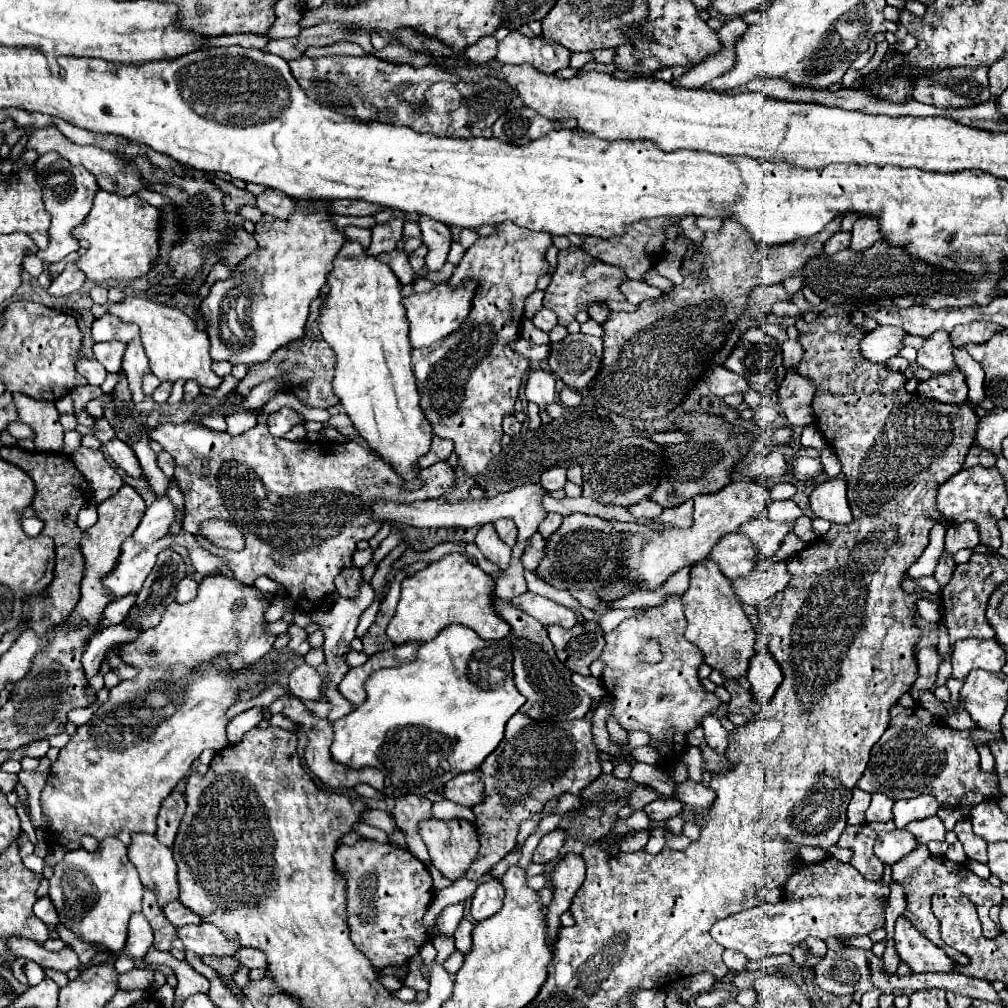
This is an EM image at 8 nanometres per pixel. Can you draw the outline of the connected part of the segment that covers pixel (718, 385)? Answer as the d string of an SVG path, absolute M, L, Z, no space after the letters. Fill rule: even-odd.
M714 367L714 373L708 379L708 387L718 397L726 397L734 393L744 395L750 389L748 381L742 375L736 375L724 367Z

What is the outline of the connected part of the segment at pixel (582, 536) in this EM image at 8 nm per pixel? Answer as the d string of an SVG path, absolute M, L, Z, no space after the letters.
M736 481L718 493L696 495L694 523L686 529L663 526L663 530L654 532L650 525L638 521L622 523L570 513L562 519L558 531L548 537L546 557L534 573L556 589L570 589L574 583L580 583L584 591L598 591L618 579L630 579L638 585L634 591L656 591L676 571L706 559L722 535L738 531L742 523L758 517L768 503L770 491L766 487L756 481Z

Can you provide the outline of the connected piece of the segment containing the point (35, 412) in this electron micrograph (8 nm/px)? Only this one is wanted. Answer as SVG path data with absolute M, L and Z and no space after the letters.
M14 393L14 405L18 413L18 423L30 425L34 431L32 441L36 445L36 451L60 453L64 429L58 421L60 413L56 411L54 403Z

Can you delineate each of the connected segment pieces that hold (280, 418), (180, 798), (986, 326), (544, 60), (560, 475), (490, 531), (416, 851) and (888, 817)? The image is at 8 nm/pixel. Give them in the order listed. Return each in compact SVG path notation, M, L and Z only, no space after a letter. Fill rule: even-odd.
M282 407L280 411L276 411L268 417L268 427L270 427L272 437L284 437L292 429L292 425L296 425L296 423L302 423L300 415L292 409L286 409L286 407Z
M172 791L164 799L162 809L158 813L158 831L156 831L156 837L160 839L160 843L164 843L164 845L172 845L174 843L180 819L184 815L184 809L186 809L184 793Z
M974 321L968 325L960 325L950 333L950 339L956 347L962 347L964 343L986 343L992 335L1000 333L1004 327L996 323L984 323L984 321Z
M510 31L504 41L498 43L496 59L510 65L528 63L534 69L552 75L554 71L568 67L570 51L560 43L546 41L542 37L524 37L518 31Z
M552 467L552 469L544 471L542 477L540 477L540 485L548 493L558 491L558 489L564 489L564 485L566 485L566 469L564 467Z
M484 525L478 535L476 535L476 545L482 551L482 555L492 561L494 565L498 565L502 571L508 569L510 565L510 557L512 557L512 547L508 547L504 541L500 541L500 537L496 535L492 525Z
M404 795L400 799L396 799L396 807L394 807L394 819L396 825L404 831L406 835L406 843L408 843L408 851L418 857L420 861L426 863L426 867L430 867L430 855L428 855L428 847L426 843L420 839L420 823L422 819L430 819L430 799L426 797L416 797L416 795Z
M872 793L872 803L866 811L866 821L868 823L892 821L892 805L894 805L894 801L890 797L880 795L880 793Z

